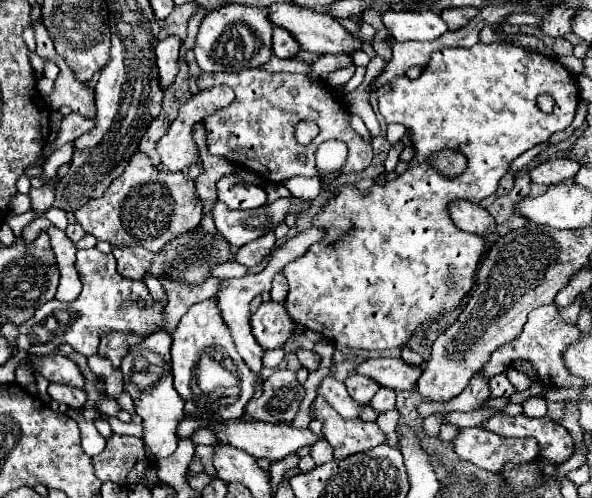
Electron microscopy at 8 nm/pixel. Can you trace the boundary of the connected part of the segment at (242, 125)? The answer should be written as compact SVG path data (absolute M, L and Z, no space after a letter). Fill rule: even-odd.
M243 69L237 73L203 73L199 79L199 85L229 85L235 91L235 99L229 107L207 115L203 119L203 127L205 127L205 143L207 143L207 151L211 155L219 155L229 159L231 163L239 165L239 167L247 167L253 169L257 173L261 173L263 177L267 177L271 183L283 183L295 175L305 175L305 177L315 177L317 175L317 167L315 167L315 151L319 149L321 143L329 141L329 139L337 139L343 141L349 149L347 161L343 165L343 169L339 171L341 175L349 175L349 173L357 173L363 171L371 159L373 159L373 147L369 141L365 141L361 135L357 135L351 125L347 123L347 111L343 107L341 101L337 101L333 97L333 91L327 89L325 83L319 81L311 81L307 75L297 75L297 73L265 73L261 69ZM301 119L313 119L317 121L321 133L319 137L303 147L295 141L293 137L293 127L301 121ZM299 155L305 155L307 159L301 161Z

